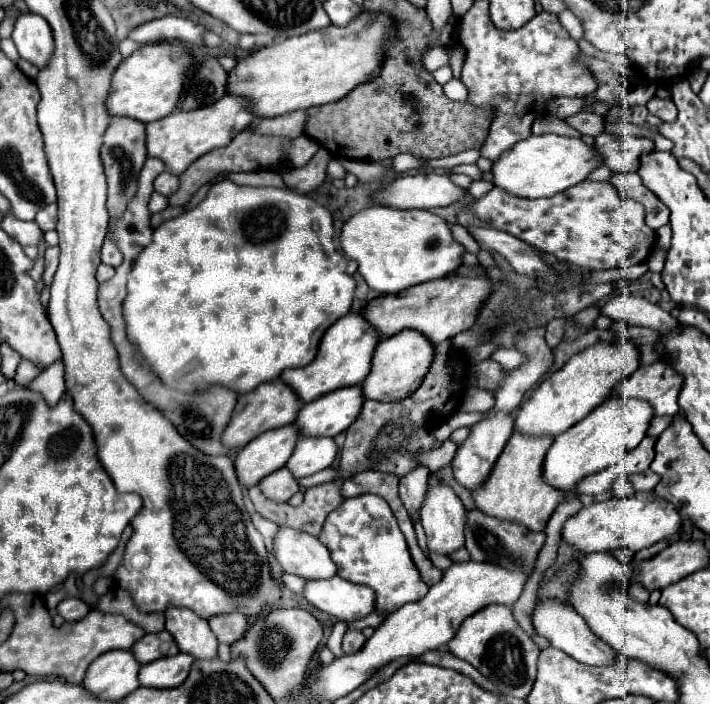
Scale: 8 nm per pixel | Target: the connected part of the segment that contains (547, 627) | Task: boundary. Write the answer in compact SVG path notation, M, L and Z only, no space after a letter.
M542 601L532 611L532 623L534 623L534 629L552 643L552 647L562 649L566 655L574 657L580 663L606 667L606 665L614 665L614 661L618 661L616 649L610 649L610 645L606 645L600 637L596 637L592 633L592 629L586 625L584 617L578 615L568 605L562 605L558 601Z

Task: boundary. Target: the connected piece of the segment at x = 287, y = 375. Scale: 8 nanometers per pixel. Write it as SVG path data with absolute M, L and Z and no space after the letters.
M350 313L342 319L338 319L322 337L320 349L316 359L300 369L286 369L280 379L298 395L302 403L310 403L330 391L342 389L342 387L352 387L364 381L364 377L370 371L370 359L374 353L374 347L378 345L380 337L378 333L358 315Z

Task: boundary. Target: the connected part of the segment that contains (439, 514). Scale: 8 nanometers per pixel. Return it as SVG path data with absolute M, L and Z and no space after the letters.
M446 481L428 483L420 521L428 537L428 549L450 555L464 545L466 507Z

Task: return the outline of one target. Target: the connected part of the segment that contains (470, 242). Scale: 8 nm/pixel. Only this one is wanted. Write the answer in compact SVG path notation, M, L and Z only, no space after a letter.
M455 224L451 227L451 232L454 239L456 239L456 241L458 241L460 244L464 245L464 248L467 251L472 252L474 254L478 253L480 249L479 245L478 243L476 243L474 238L468 233L468 230L465 227L459 224Z

